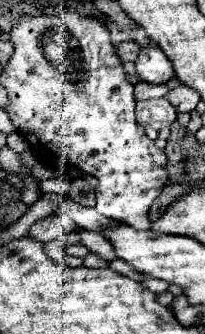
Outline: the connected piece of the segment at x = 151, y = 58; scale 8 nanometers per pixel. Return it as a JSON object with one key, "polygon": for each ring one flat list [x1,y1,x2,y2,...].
{"polygon":[[157,46,139,48,137,60,135,60,135,72,139,74,141,80,151,84,163,84,169,78,173,78,173,66]]}

